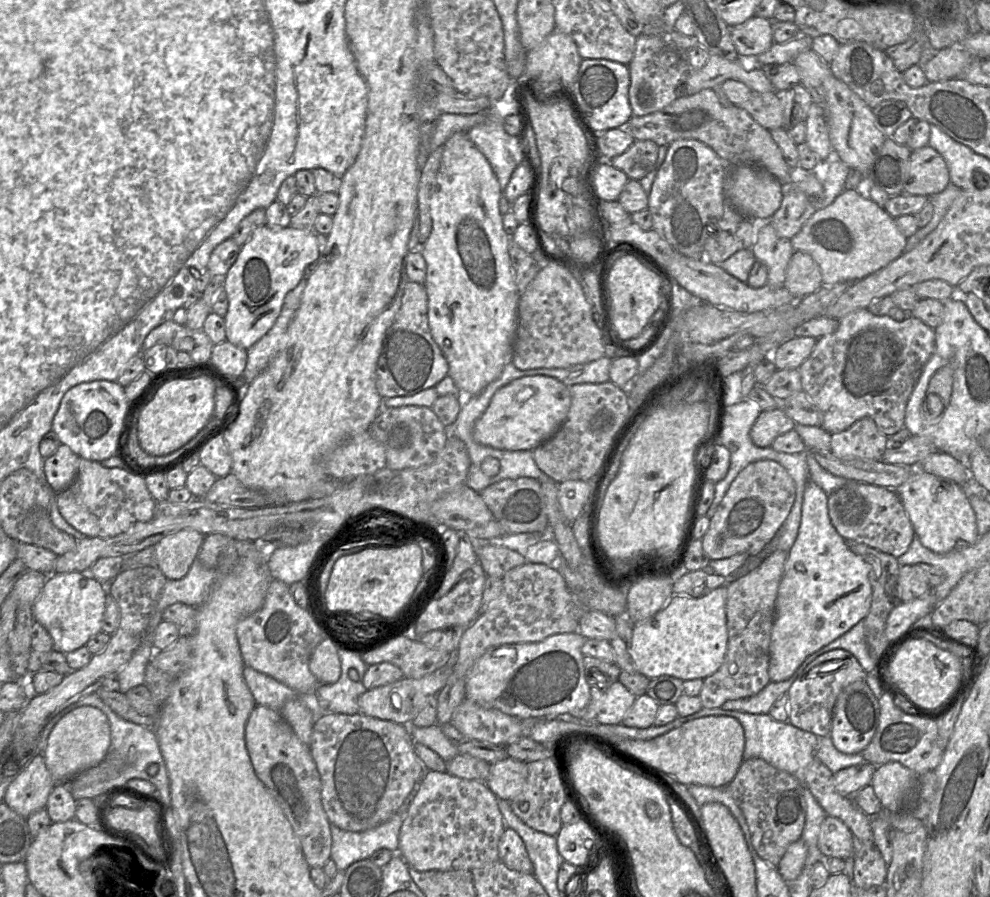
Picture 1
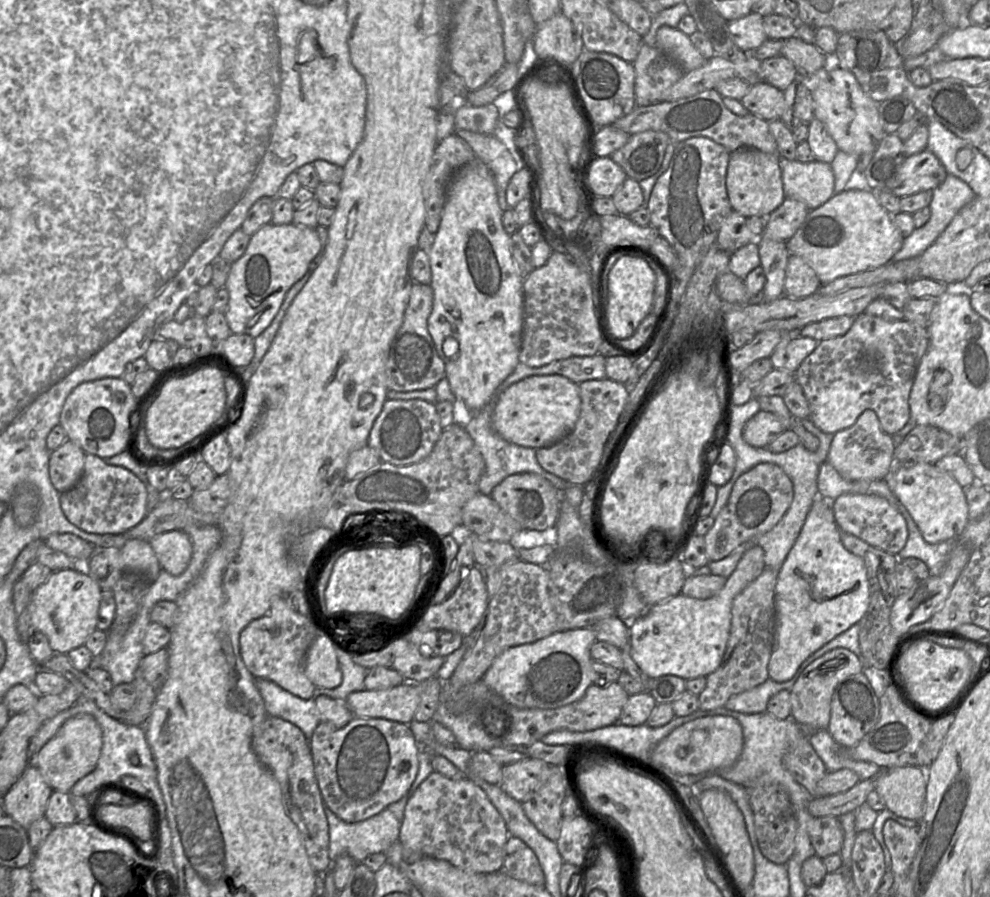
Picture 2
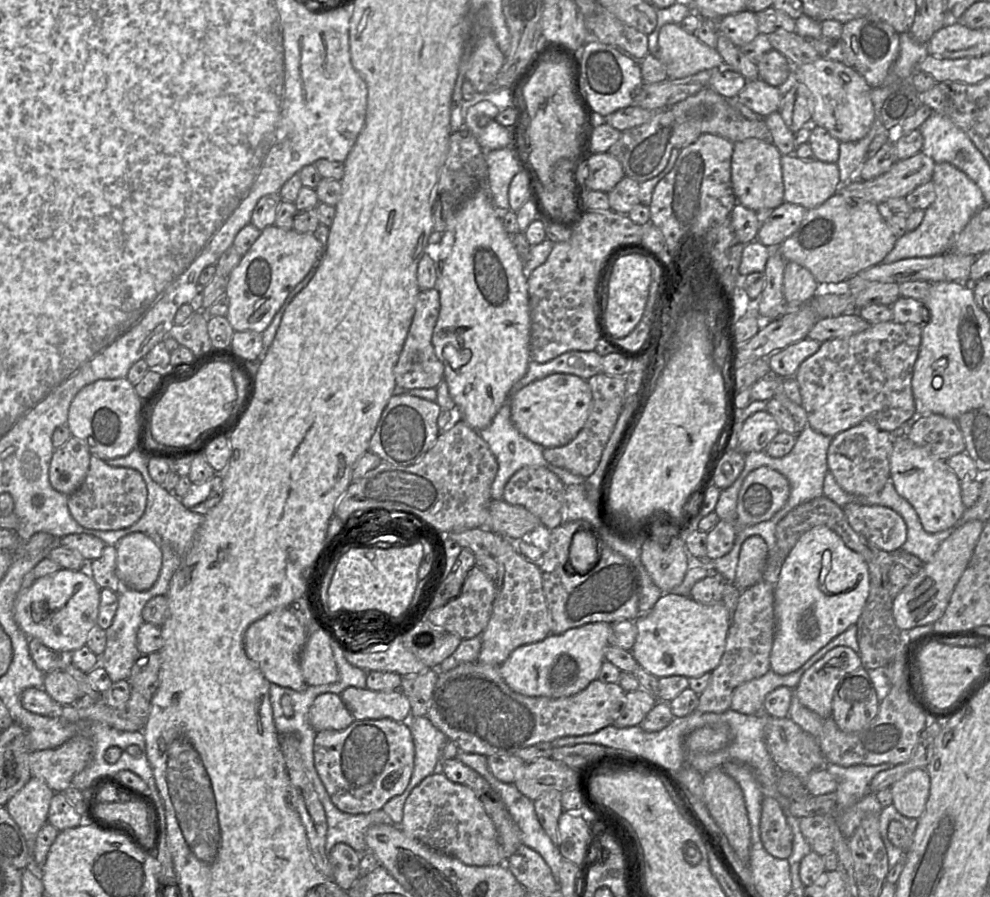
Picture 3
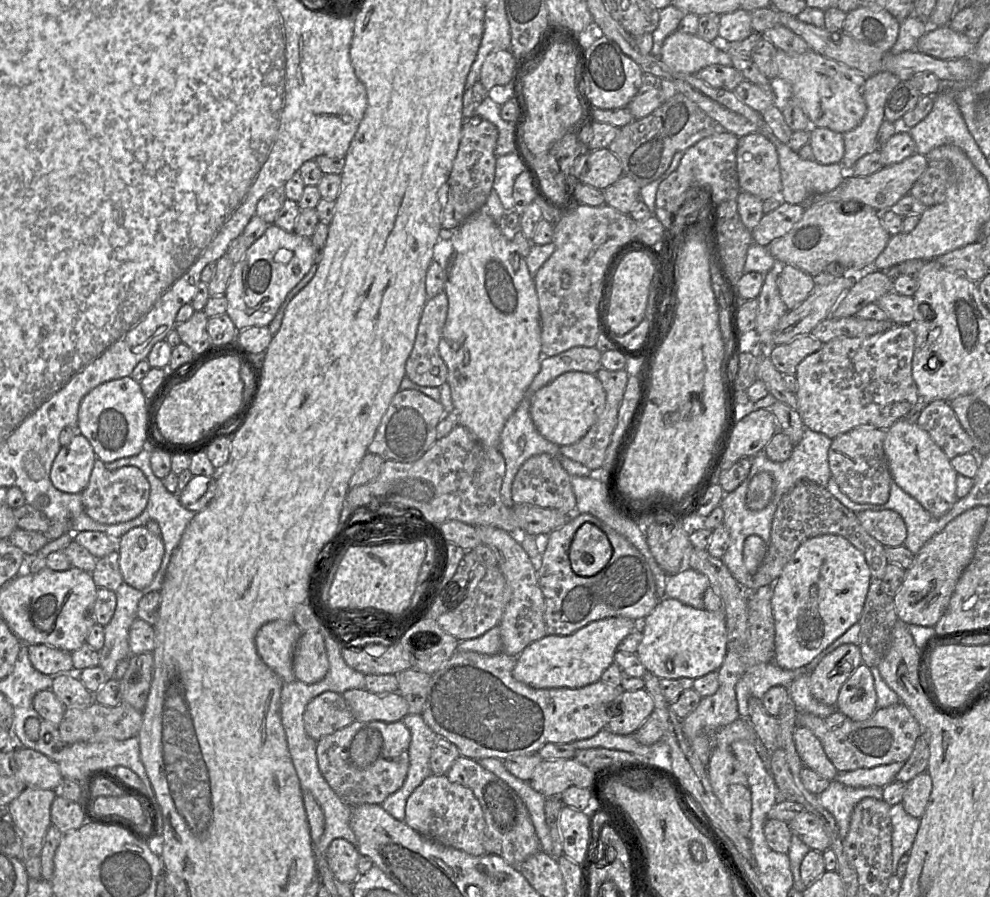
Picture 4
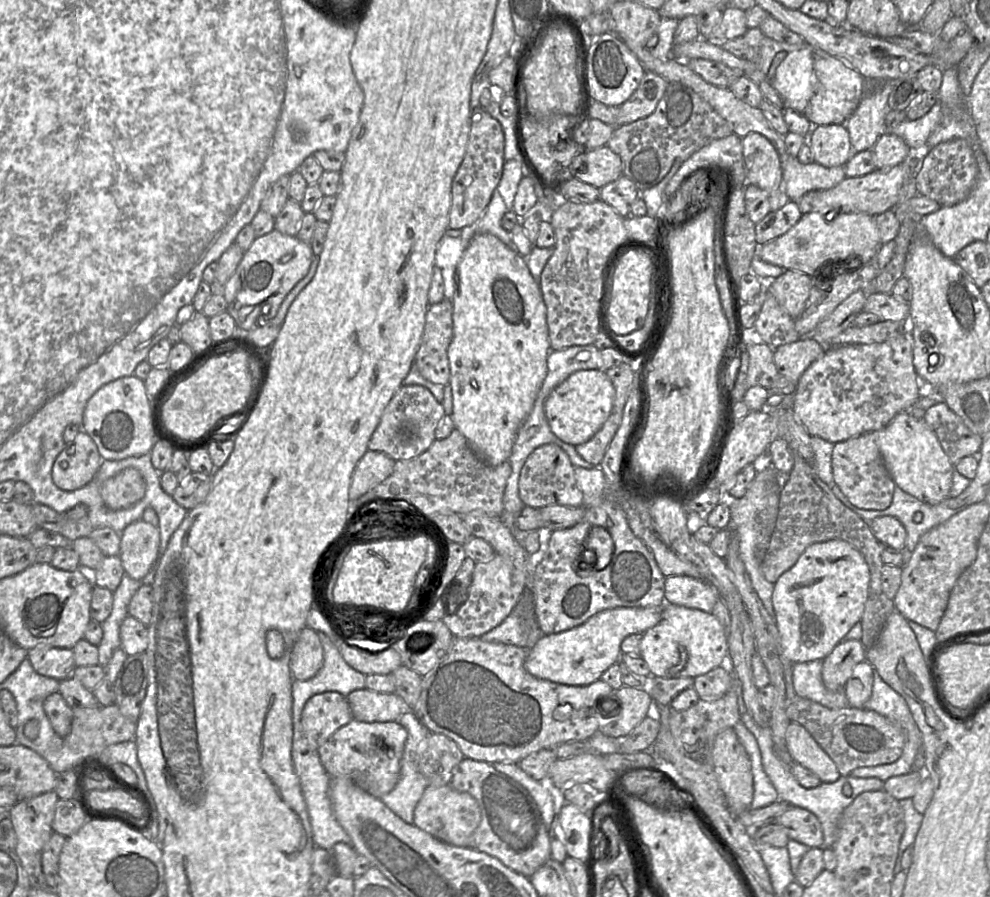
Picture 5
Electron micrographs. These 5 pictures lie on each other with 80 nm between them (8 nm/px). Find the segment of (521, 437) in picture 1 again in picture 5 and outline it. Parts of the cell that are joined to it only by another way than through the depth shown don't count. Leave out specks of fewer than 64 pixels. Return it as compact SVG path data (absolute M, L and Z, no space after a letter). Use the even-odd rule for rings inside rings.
M576 371L559 384L545 400L544 411L550 429L563 442L573 446L587 442L609 417L615 389L605 371Z

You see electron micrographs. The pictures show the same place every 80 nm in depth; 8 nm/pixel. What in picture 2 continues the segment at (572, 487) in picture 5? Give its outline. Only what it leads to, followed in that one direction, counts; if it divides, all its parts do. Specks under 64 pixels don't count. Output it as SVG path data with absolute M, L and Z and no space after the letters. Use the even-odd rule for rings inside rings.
M519 473L506 477L491 493L491 498L515 519L522 529L544 531L557 523L564 491L535 473Z

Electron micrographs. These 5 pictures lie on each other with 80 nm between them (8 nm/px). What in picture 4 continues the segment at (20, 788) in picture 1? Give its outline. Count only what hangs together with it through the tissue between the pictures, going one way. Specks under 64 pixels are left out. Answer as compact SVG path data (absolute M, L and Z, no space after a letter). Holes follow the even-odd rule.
M26 786L23 791L7 806L10 815L18 826L22 838L21 862L31 879L42 879L41 851L45 834L51 823L51 805L57 791Z

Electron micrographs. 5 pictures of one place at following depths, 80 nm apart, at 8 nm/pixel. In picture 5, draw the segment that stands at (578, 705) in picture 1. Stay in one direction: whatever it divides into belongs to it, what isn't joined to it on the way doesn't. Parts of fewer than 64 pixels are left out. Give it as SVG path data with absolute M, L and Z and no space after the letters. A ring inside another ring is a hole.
M619 607L603 610L583 624L570 630L543 635L527 650L524 667L539 679L570 686L587 686L600 680L602 674L613 664L619 663L621 643L629 635L643 634L658 624L662 607Z

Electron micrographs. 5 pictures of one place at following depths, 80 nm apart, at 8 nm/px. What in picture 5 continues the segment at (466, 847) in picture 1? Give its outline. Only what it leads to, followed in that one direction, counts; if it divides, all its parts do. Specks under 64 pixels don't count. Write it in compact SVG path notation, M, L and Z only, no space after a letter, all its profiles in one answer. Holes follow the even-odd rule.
M451 785L427 786L414 809L413 824L433 837L459 847L471 847L471 836L481 821L477 801L467 792L455 790Z

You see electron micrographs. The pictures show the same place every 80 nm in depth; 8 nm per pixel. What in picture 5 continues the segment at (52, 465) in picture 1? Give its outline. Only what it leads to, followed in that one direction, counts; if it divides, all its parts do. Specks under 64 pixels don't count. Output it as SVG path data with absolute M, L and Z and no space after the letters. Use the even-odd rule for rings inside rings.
M81 430L72 442L57 456L52 467L54 484L65 491L74 491L87 485L102 463L96 444Z

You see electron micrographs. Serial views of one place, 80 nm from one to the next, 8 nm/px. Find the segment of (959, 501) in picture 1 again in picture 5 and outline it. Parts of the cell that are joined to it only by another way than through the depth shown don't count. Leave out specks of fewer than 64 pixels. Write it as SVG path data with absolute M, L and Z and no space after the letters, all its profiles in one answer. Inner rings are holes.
M903 411L884 428L872 433L876 433L876 442L884 464L899 488L930 505L936 505L949 497L954 465L923 419L917 419Z

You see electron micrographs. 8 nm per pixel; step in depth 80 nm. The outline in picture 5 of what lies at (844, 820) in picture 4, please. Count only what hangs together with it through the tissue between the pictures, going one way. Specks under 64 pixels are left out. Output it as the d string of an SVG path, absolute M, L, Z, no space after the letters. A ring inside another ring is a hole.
M745 713L741 715L740 721L755 736L761 752L763 769L778 793L779 800L803 808L813 813L819 820L824 841L818 847L823 850L832 847L838 838L838 822L843 811L856 799L856 797L867 791L880 791L884 789L884 782L878 778L858 778L853 776L840 776L833 783L821 783L818 787L806 789L794 778L791 772L791 764L781 761L775 753L771 728L759 726L751 717Z

